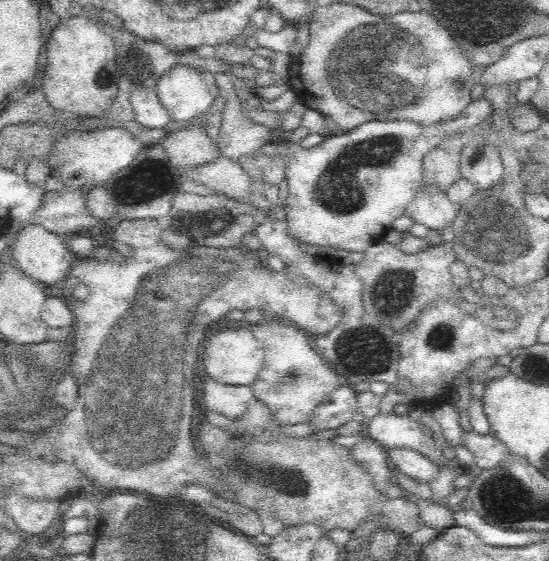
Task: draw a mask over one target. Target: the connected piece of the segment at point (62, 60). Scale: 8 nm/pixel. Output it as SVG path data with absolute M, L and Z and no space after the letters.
M92 17L60 21L47 43L48 58L41 88L46 101L59 113L100 115L112 107L117 96L119 72L114 40Z

